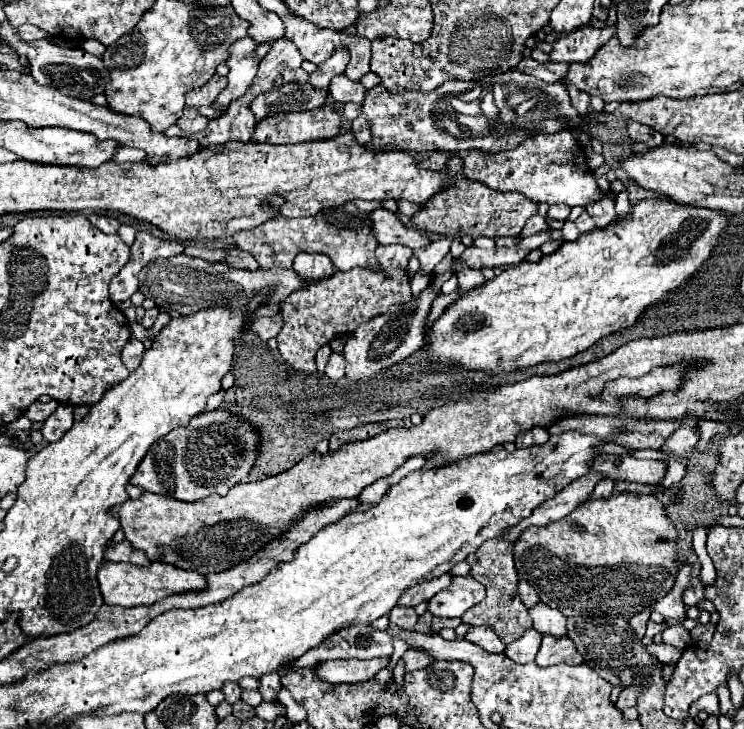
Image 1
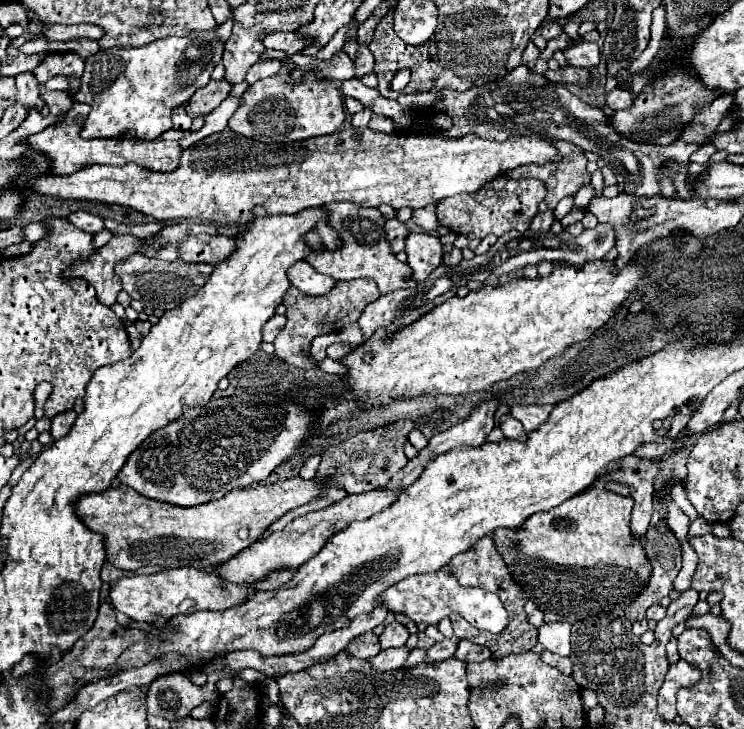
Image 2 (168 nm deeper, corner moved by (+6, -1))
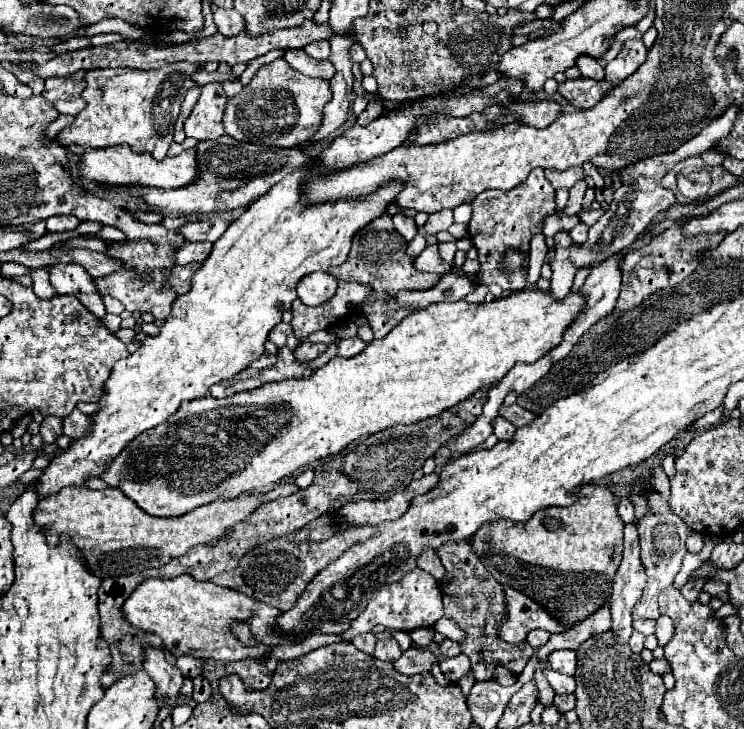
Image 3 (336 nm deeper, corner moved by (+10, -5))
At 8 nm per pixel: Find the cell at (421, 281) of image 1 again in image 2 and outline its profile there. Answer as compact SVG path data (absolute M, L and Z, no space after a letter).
M410 233L406 239L406 253L410 257L410 267L414 279L426 279L442 263L442 243L436 235L428 233Z

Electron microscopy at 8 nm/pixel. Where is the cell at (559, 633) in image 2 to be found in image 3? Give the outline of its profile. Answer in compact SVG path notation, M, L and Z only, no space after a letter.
M558 649L558 651L552 651L550 657L550 667L560 671L560 673L566 673L566 675L574 675L574 669L576 669L576 653L572 649Z

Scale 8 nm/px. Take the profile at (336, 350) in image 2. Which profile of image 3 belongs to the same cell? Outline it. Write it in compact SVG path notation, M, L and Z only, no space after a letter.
M358 337L342 339L342 341L338 341L338 357L354 357L354 355L360 353L364 347L366 347L366 343L360 341Z

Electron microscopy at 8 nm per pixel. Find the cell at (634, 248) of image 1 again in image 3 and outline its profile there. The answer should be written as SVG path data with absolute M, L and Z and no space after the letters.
M522 289L522 291L514 291L506 297L494 299L490 303L468 303L468 301L454 301L454 303L436 303L436 305L428 305L424 311L414 311L410 313L404 321L400 321L384 339L374 339L366 345L366 349L354 357L334 357L330 359L324 367L316 369L310 377L302 377L302 379L288 379L288 381L278 381L278 383L266 383L258 389L252 391L244 391L244 393L234 393L228 395L224 399L214 399L214 397L204 397L204 399L196 399L192 403L188 403L190 407L184 407L180 411L176 411L176 415L172 415L172 419L168 419L166 423L162 423L160 427L154 427L152 431L144 431L144 435L138 435L132 443L128 443L128 447L116 457L116 463L112 463L112 467L108 467L108 471L102 475L102 479L110 485L110 487L118 487L120 491L124 491L126 497L130 497L142 511L146 511L148 515L156 515L156 517L178 517L184 513L194 511L200 505L208 505L220 497L238 497L242 493L254 493L262 487L280 483L286 475L292 475L294 471L324 459L328 455L336 455L340 453L348 443L352 443L354 439L362 437L362 435L372 435L378 431L384 431L392 425L398 423L416 423L420 419L428 419L432 415L440 415L440 411L454 407L458 401L468 399L468 395L492 387L496 385L516 363L532 363L538 361L540 357L544 357L548 351L552 351L556 345L560 345L564 331L574 323L576 315L580 315L586 307L584 303L584 295L582 291L570 291L564 299L556 299L552 295L552 291L540 291L540 289Z

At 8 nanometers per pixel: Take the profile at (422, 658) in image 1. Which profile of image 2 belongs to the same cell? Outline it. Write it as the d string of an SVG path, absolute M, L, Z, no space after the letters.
M456 637L442 639L432 649L428 649L428 661L444 661L448 657L454 657L456 647L458 647L458 639Z

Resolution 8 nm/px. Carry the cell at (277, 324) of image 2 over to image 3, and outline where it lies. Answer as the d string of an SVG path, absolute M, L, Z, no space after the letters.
M278 323L278 325L270 331L268 339L270 339L278 349L288 347L290 351L294 351L294 349L300 345L300 341L298 341L298 339L294 337L294 333L292 333L292 325L290 325L290 323Z

